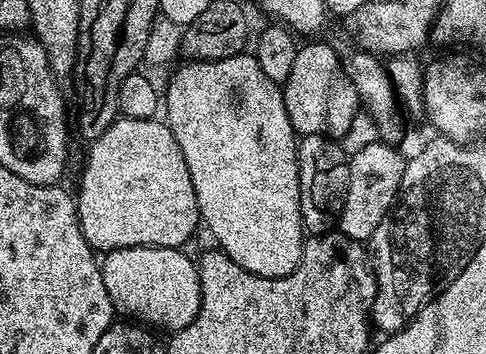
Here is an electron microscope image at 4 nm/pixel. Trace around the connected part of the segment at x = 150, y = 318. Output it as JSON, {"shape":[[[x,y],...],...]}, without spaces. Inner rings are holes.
{"shape":[[[123,247],[107,252],[100,272],[113,308],[137,324],[161,327],[167,333],[190,325],[200,308],[200,273],[186,252],[178,247]]]}

